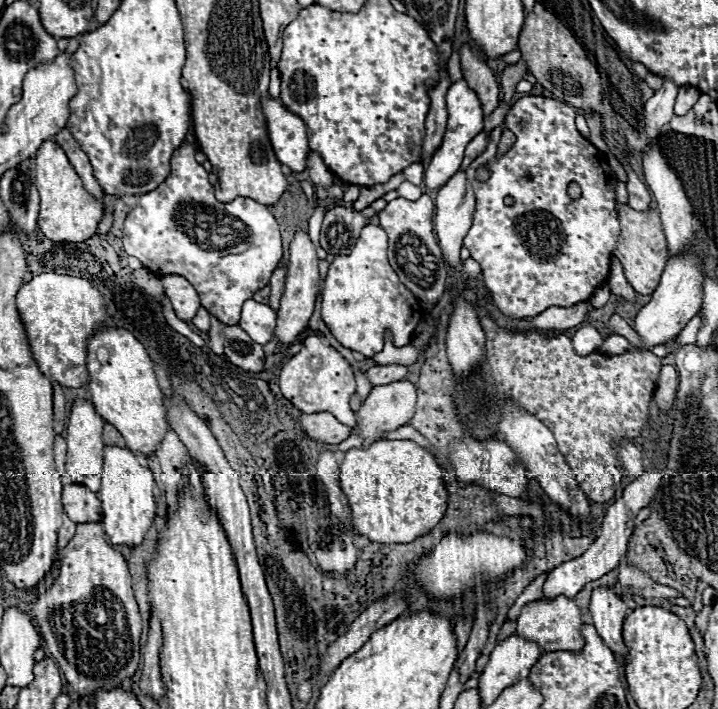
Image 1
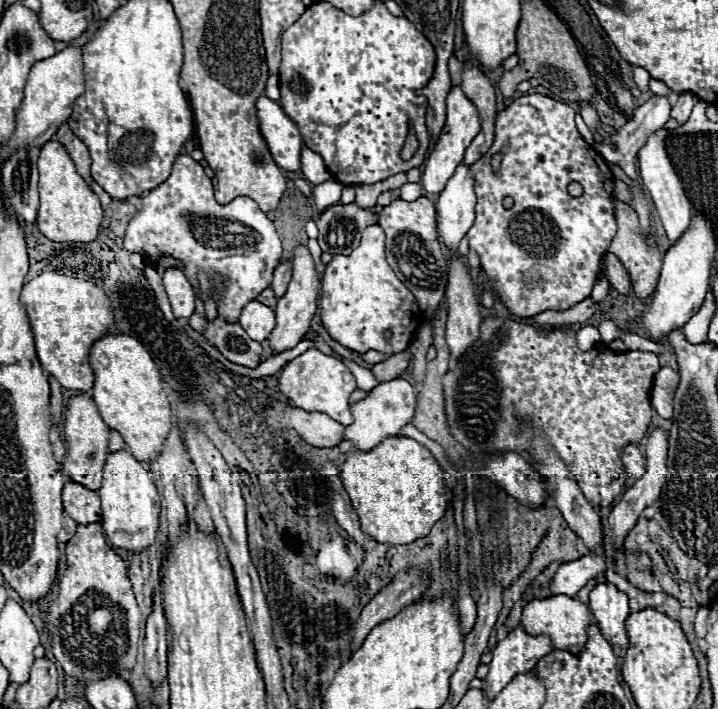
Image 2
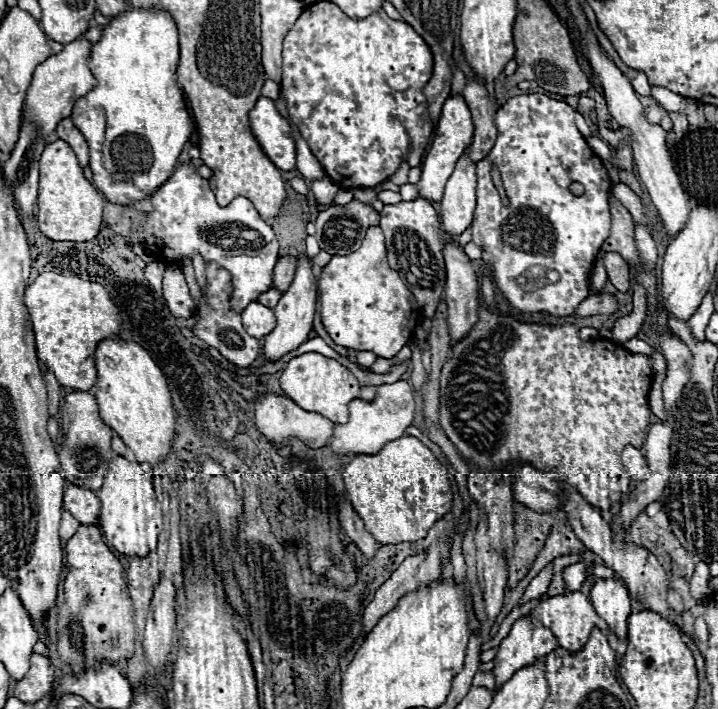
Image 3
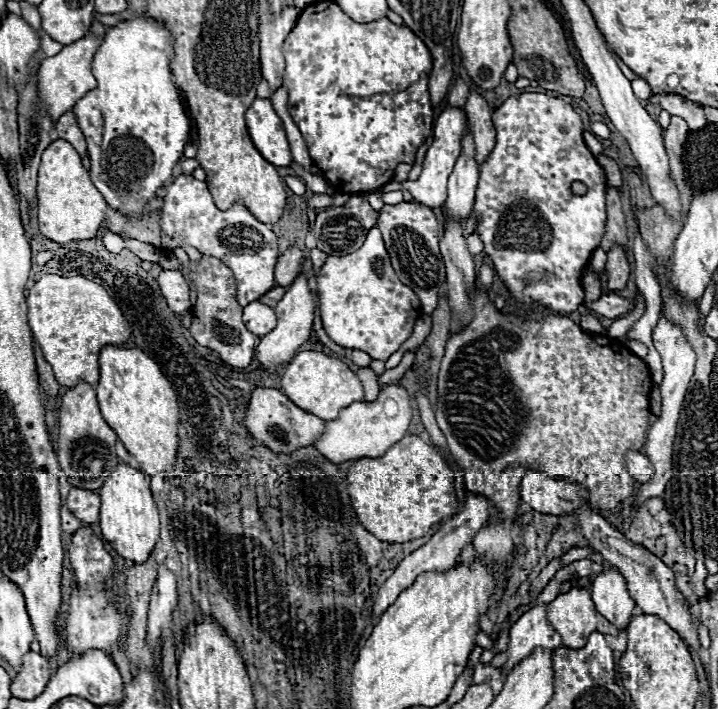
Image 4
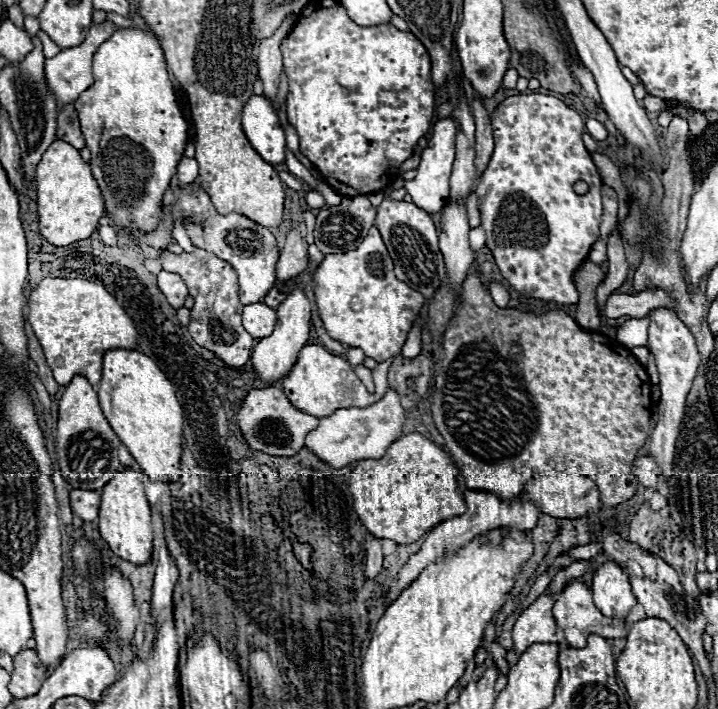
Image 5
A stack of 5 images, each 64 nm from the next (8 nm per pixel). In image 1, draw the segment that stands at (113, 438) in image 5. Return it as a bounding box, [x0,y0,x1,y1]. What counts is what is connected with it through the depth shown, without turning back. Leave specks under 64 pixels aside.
[64,400,104,492]

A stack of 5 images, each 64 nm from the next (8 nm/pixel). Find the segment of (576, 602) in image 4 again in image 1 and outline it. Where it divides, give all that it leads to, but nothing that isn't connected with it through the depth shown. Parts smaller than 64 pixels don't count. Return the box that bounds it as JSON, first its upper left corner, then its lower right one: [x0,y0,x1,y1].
[516,596,584,652]

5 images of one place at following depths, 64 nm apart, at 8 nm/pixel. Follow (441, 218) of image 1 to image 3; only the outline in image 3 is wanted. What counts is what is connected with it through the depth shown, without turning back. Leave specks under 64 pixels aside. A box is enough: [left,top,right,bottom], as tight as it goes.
[440,150,476,240]

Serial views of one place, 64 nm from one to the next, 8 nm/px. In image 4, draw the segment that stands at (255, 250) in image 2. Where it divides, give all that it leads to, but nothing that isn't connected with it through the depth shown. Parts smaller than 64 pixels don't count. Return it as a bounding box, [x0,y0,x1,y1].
[160,174,278,306]

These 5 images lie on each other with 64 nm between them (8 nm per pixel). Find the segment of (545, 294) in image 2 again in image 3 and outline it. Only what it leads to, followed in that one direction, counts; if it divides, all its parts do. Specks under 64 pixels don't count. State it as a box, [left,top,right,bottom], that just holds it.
[472,94,612,316]

